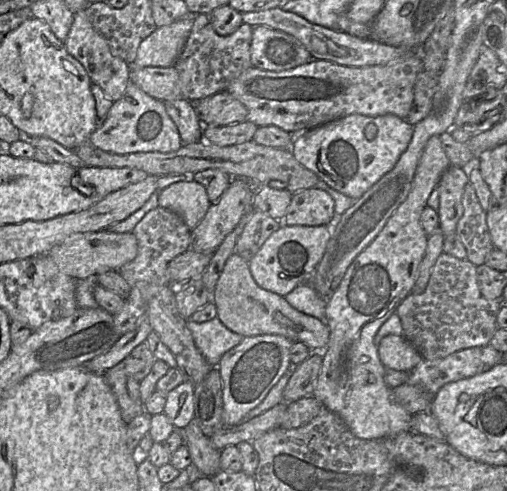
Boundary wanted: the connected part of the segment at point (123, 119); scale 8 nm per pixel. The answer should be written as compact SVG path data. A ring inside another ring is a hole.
M130 80L123 97L113 102L106 119L90 135L88 142L102 151L118 155L141 152L169 153L177 151L183 145L164 103L150 97Z

